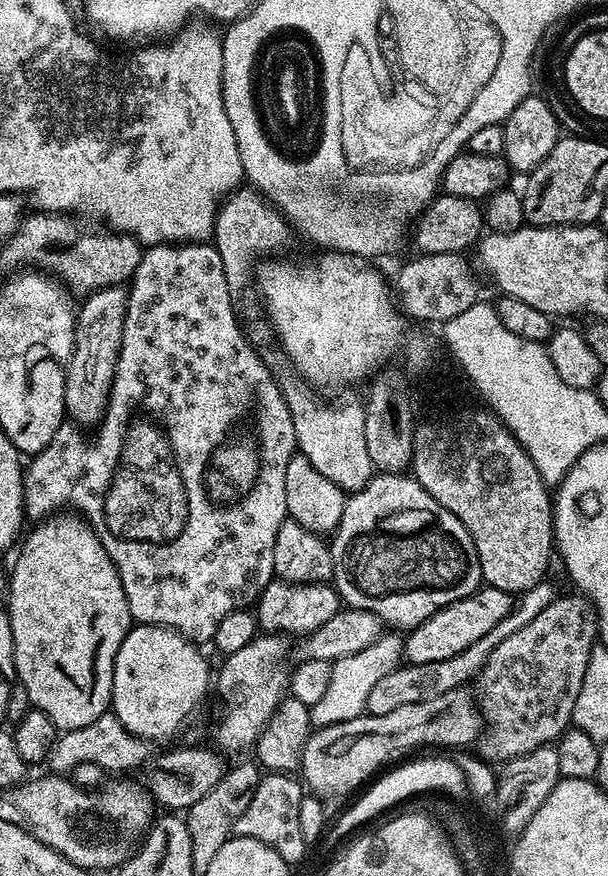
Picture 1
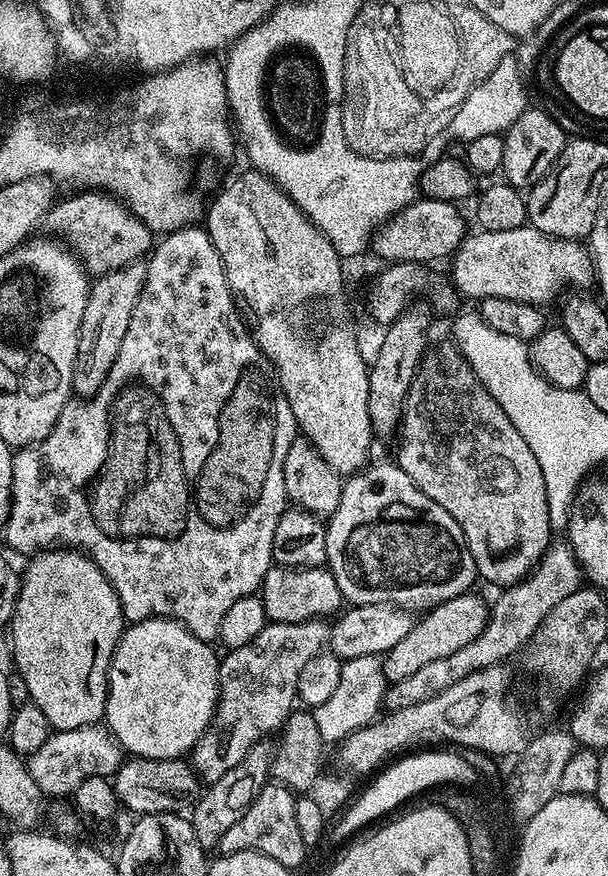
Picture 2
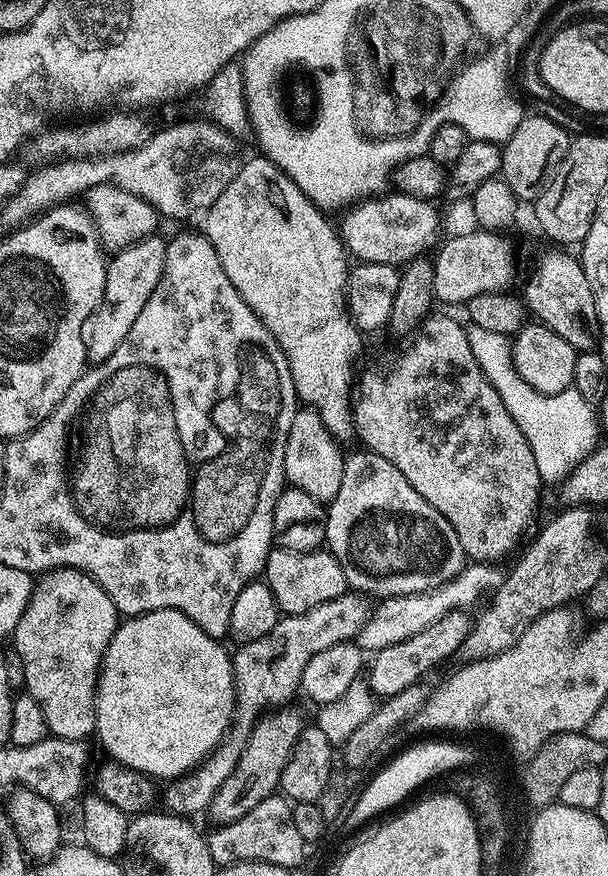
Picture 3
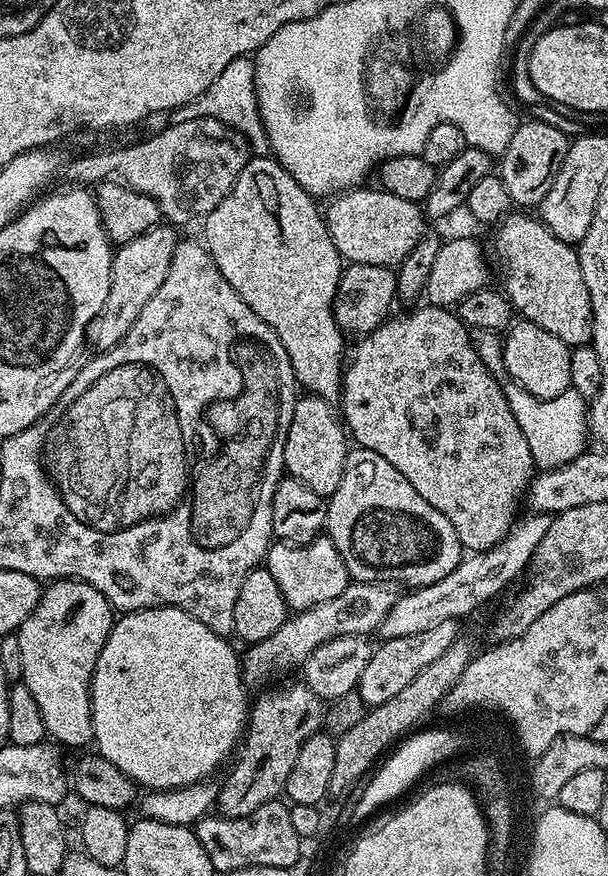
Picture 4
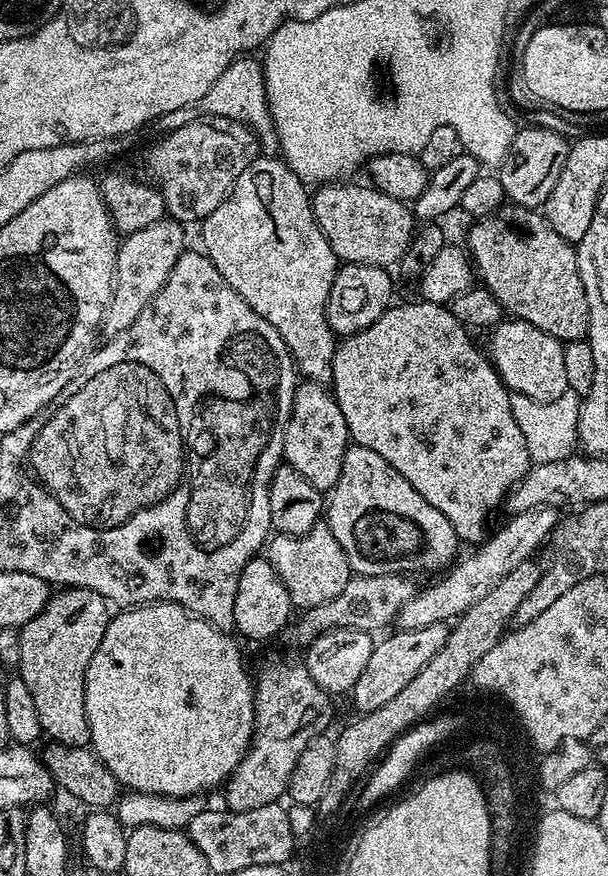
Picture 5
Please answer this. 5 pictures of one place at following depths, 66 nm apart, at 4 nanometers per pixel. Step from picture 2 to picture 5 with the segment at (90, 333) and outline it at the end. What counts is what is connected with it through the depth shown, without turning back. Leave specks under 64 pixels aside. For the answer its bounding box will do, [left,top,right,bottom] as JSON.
[102,218,185,338]

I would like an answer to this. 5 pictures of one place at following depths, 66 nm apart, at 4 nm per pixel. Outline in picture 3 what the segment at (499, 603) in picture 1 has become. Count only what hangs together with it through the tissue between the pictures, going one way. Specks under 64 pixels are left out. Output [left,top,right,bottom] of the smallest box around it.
[366,610,473,698]

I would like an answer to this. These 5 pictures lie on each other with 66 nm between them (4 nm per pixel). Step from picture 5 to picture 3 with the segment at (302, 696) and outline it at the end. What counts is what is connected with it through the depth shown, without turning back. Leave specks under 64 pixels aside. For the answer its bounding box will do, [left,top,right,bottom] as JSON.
[206,706,306,825]

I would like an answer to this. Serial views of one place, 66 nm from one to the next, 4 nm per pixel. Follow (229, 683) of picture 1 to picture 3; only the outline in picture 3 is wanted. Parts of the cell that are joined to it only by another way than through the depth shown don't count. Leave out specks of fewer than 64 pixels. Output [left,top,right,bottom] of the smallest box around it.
[163,590,369,818]

